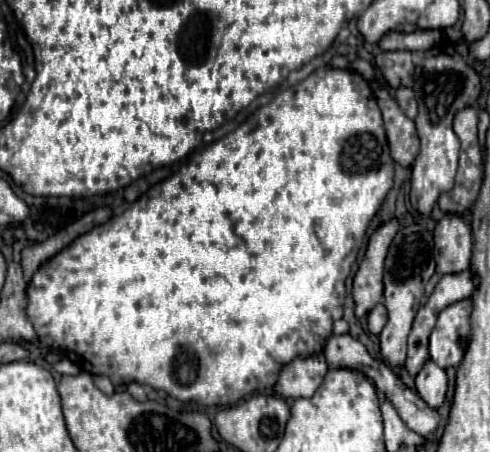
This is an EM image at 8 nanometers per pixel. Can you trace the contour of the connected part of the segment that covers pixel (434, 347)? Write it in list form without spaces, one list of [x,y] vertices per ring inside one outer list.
[[[463,298],[447,306],[439,318],[437,326],[429,338],[431,360],[441,368],[457,368],[463,360],[469,342],[469,316],[471,316],[471,298]]]

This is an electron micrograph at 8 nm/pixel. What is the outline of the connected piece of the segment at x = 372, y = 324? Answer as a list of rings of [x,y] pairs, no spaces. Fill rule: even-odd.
[[[379,302],[377,306],[373,306],[367,314],[367,328],[373,334],[379,334],[383,330],[383,326],[387,324],[387,308]]]

